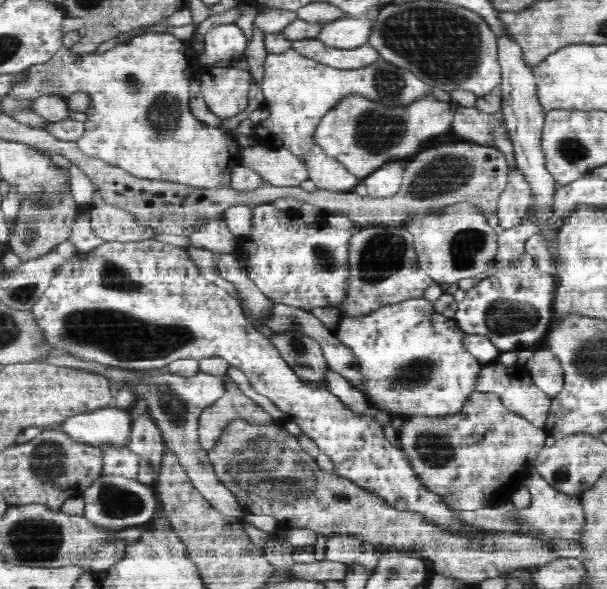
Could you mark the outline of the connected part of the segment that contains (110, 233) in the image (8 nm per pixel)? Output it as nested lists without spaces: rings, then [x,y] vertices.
[[[97,193],[92,194],[93,207],[93,233],[107,241],[119,241],[120,243],[139,242],[143,239],[155,237],[155,233],[149,229],[149,225],[141,225],[128,211],[113,207],[103,201]]]

